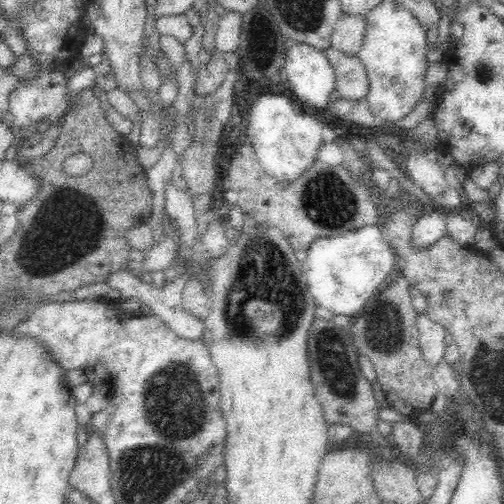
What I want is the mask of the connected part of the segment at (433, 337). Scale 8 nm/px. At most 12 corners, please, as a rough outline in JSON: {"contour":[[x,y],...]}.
{"contour":[[417,314],[422,357],[434,368],[443,360],[446,330]]}

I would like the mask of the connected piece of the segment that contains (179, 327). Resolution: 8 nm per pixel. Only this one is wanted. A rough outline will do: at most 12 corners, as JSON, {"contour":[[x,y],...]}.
{"contour":[[118,270],[105,282],[128,305],[155,314],[177,336],[200,340],[203,322],[187,314],[188,270],[161,290]]}

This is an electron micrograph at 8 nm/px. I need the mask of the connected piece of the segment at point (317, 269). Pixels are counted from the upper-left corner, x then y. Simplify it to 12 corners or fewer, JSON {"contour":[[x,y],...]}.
{"contour":[[378,224],[320,237],[301,261],[317,306],[366,309],[396,272]]}

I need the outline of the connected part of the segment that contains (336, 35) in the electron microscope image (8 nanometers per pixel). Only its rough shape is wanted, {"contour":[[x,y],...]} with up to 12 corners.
{"contour":[[342,14],[331,46],[357,56],[363,45],[365,17]]}

